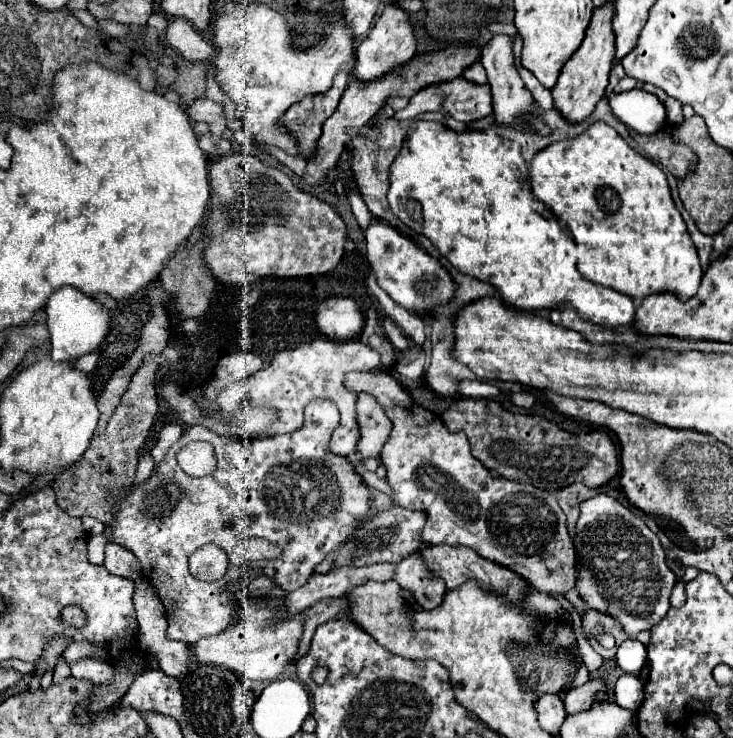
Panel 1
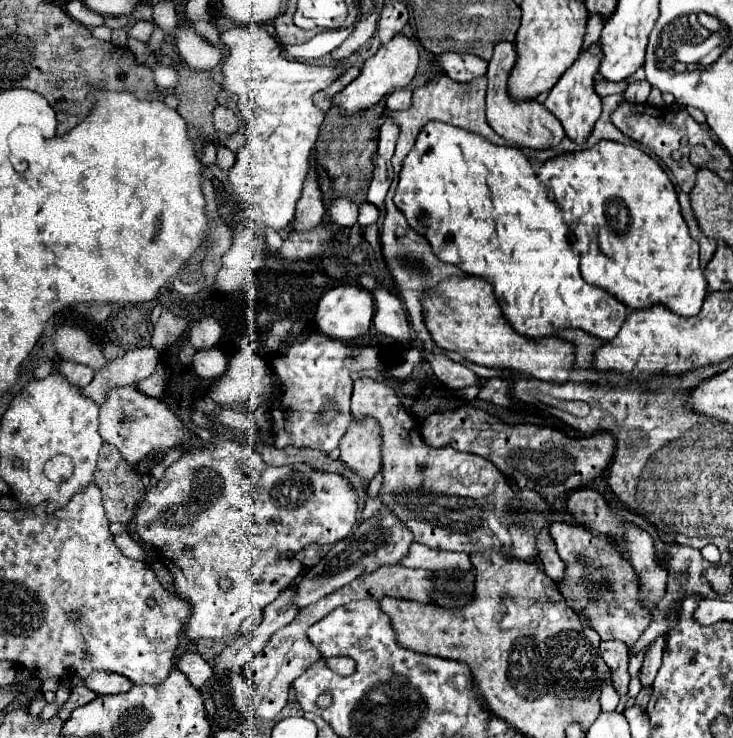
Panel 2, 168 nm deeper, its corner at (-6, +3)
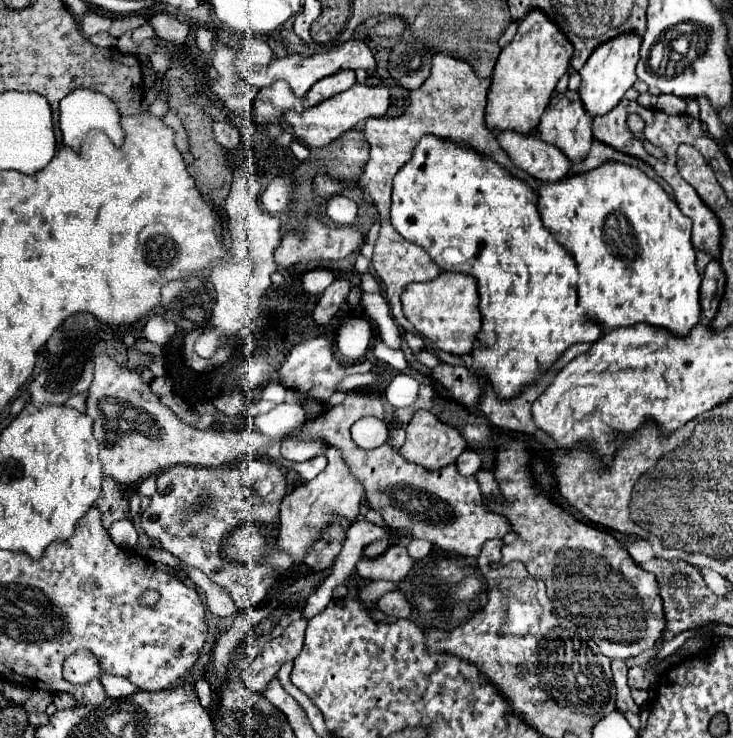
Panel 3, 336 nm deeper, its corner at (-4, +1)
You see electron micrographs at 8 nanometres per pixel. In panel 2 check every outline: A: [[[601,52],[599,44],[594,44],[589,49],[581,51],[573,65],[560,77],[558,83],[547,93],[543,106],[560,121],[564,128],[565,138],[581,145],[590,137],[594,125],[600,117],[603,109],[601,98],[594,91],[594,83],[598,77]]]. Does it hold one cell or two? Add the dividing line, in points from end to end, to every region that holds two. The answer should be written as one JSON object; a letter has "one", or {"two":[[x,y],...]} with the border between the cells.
{"A":"one"}

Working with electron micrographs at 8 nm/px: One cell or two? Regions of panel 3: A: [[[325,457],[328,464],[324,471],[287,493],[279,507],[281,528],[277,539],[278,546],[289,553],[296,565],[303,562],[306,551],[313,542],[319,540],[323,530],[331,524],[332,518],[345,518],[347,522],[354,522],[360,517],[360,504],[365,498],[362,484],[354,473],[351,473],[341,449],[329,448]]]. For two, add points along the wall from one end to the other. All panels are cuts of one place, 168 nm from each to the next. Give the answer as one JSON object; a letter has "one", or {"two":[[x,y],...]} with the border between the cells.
{"A":"one"}

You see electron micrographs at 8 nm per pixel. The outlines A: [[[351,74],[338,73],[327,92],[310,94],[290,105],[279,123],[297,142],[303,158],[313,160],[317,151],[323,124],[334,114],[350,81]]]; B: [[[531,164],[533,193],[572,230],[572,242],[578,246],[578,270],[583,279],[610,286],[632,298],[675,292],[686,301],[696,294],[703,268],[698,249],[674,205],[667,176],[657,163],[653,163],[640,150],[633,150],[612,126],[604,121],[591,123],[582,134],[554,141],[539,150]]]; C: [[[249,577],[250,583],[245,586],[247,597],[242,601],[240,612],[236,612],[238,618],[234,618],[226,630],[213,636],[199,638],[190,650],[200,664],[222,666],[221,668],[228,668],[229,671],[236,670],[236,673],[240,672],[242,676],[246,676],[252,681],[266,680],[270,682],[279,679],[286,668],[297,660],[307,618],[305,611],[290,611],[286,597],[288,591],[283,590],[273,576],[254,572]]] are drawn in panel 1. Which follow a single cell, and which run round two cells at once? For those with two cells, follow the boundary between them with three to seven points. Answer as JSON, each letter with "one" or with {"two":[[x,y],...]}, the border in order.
{"A":"one","B":"one","C":"one"}

